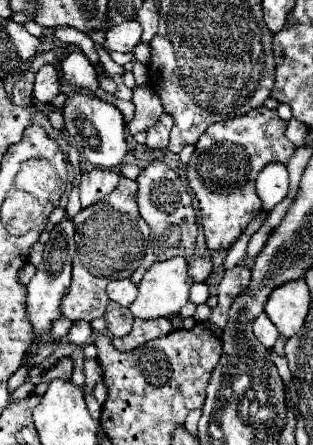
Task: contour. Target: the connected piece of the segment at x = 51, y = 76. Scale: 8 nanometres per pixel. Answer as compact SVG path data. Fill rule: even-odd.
M46 63L38 73L36 73L36 81L34 81L34 97L40 103L52 103L52 99L60 93L60 85L58 85L58 71L54 69L56 65Z

